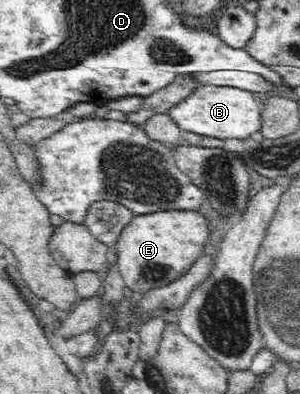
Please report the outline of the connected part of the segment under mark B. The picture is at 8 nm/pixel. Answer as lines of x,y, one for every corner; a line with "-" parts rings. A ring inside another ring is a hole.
200,85
168,111
178,126
220,140
247,139
262,128
262,101
253,92
229,86

